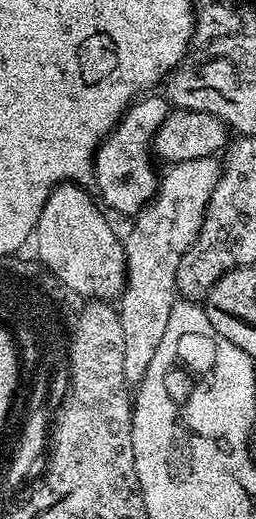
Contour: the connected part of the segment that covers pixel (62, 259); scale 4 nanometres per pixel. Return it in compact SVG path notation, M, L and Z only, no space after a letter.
M63 184L50 193L40 223L40 252L46 254L46 262L66 282L78 286L79 292L114 294L114 290L122 290L126 285L126 248L123 239L114 235L109 220L102 215L103 207L82 189L86 188Z

